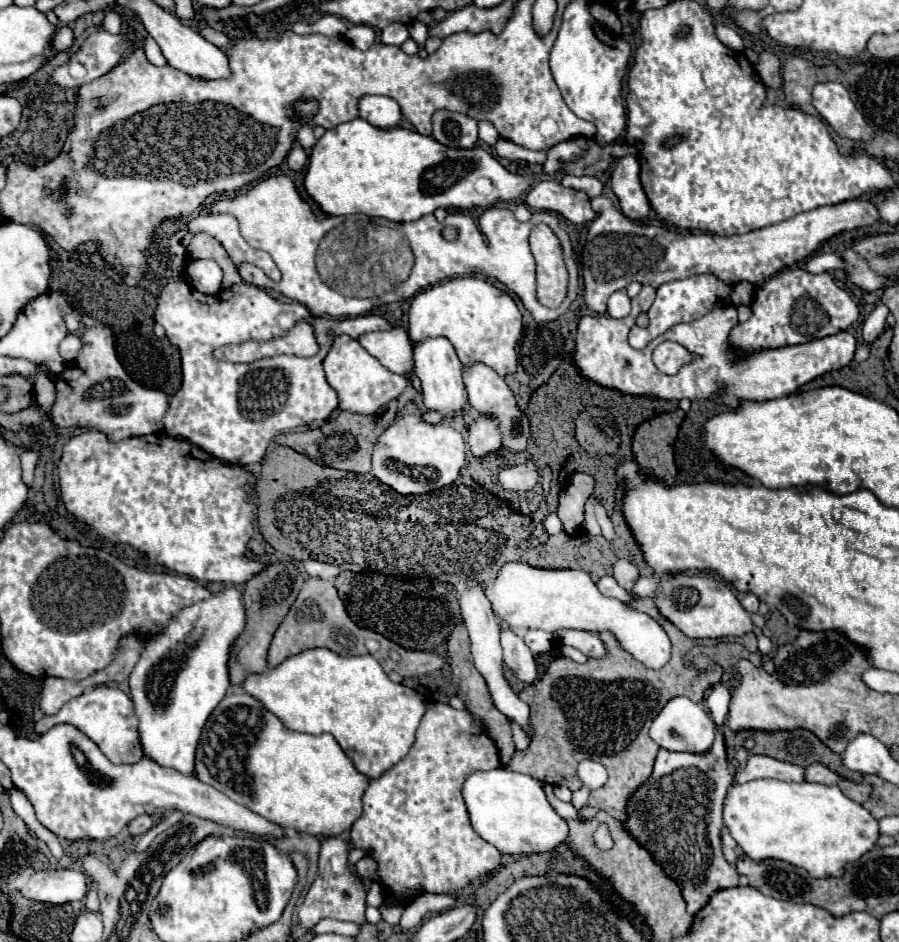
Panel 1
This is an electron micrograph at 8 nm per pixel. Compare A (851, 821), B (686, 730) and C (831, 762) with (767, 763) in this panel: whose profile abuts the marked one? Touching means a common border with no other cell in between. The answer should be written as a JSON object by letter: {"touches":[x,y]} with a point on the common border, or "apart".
{"A":{"touches":[768,777]},"B":"apart","C":{"touches":[777,759]}}

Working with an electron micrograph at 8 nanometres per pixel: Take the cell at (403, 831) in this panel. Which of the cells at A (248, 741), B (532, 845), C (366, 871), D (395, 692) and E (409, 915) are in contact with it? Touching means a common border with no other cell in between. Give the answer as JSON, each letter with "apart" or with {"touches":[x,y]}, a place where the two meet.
{"A":{"touches":[361,806]},"B":{"touches":[467,811]},"C":{"touches":[377,864]},"D":{"touches":[408,750]},"E":{"touches":[438,894]}}

